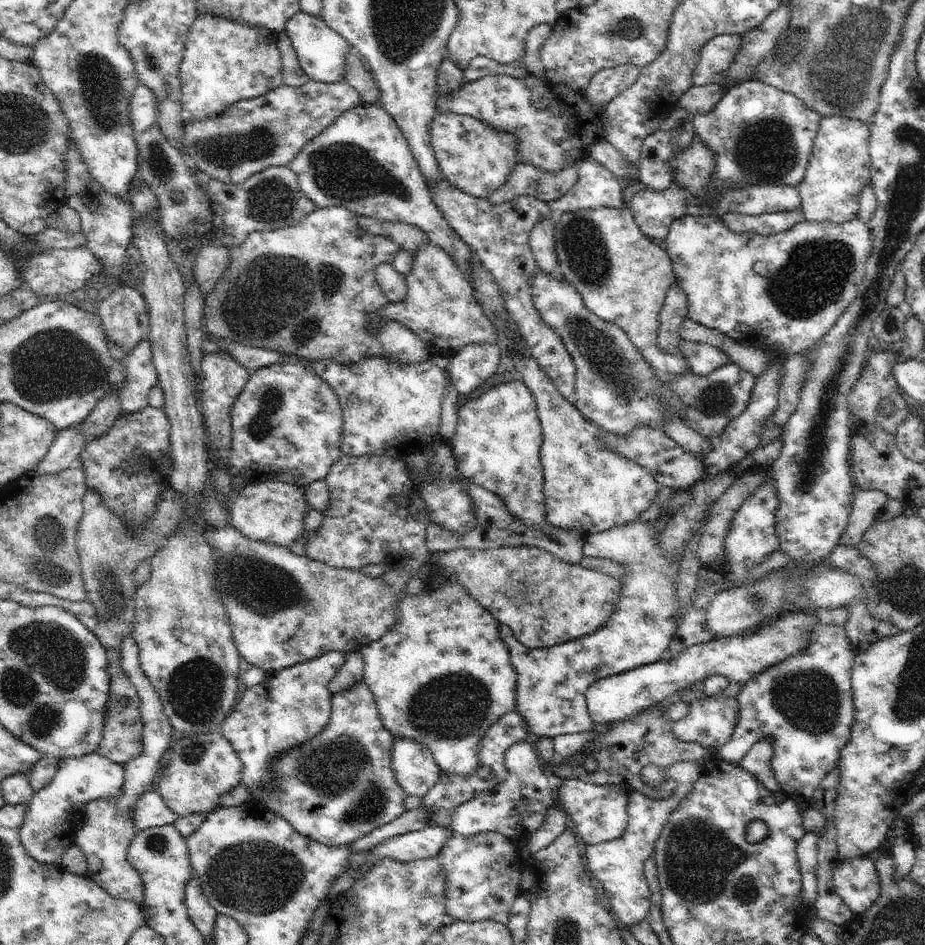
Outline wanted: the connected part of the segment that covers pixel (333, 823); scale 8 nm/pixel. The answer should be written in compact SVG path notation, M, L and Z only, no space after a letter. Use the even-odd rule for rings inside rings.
M362 680L352 684L348 690L343 690L342 692L333 694L331 696L331 715L328 724L325 729L320 732L320 734L307 742L303 742L303 745L297 746L296 748L291 748L287 750L287 753L283 754L283 757L278 757L277 761L273 762L273 768L275 769L275 774L277 779L273 782L271 789L258 790L258 796L262 796L260 804L264 809L270 809L282 818L285 818L296 832L301 835L307 836L312 840L321 842L322 844L329 846L341 846L349 845L355 840L361 839L363 836L370 834L373 830L379 829L385 824L395 821L400 815L403 814L407 808L404 806L405 798L408 797L406 791L398 784L395 779L394 771L392 770L392 747L395 741L395 736L384 726L382 722L378 705L373 695L373 692L369 689L369 686Z

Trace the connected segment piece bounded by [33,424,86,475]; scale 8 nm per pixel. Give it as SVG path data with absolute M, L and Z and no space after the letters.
M81 424L58 432L46 456L33 468L33 472L38 475L55 475L73 466L86 446L80 429Z

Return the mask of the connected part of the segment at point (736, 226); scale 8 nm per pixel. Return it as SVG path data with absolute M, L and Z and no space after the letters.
M785 210L779 213L770 213L760 216L728 213L721 217L721 221L734 232L756 233L762 236L775 235L787 231L804 218L802 212Z

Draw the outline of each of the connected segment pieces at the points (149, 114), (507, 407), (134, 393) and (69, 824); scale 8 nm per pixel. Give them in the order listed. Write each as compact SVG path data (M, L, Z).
M140 84L129 100L129 118L136 134L143 133L157 122L159 100L152 92L146 85Z
M514 379L513 381L507 382L505 384L500 383L494 385L491 389L485 389L478 393L477 397L466 399L462 403L462 406L458 409L456 432L454 432L454 435L451 437L451 439L447 441L451 446L457 470L459 471L460 475L463 475L463 478L468 483L479 485L482 488L493 492L497 497L500 497L505 502L505 505L509 508L509 513L514 518L518 517L525 524L525 526L528 526L528 529L535 529L542 521L546 521L547 510L545 505L546 497L544 496L543 491L543 468L539 457L540 447L543 443L541 422L538 418L536 397L534 396L534 393L528 388L528 386L526 386L526 383L523 381L523 379Z
M149 338L142 339L131 350L126 368L127 386L119 394L119 400L122 413L131 413L148 405L148 393L159 380Z
M96 752L60 760L52 782L34 793L19 828L21 843L28 854L38 862L58 867L62 865L66 851L74 844L74 816L83 813L84 807L93 800L115 800L123 793L121 786L125 781L124 767Z

